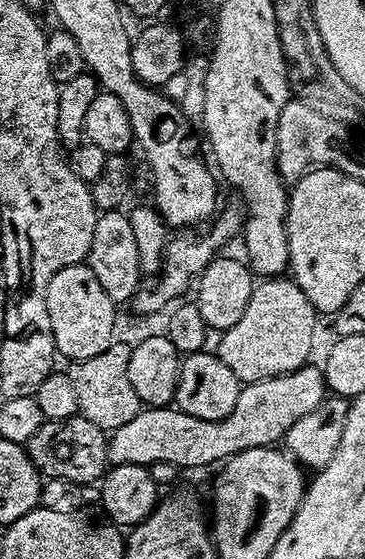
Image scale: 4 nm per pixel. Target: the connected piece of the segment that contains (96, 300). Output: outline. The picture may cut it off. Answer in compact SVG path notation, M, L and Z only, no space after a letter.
M88 264L72 265L59 270L49 281L45 306L47 315L51 315L51 323L47 328L53 332L56 352L60 356L62 353L63 356L69 357L70 362L91 359L91 355L99 355L99 351L107 351L107 347L113 344L115 340L115 334L113 334L115 303L109 298L107 291L103 291L103 287L99 287L99 279L95 279L95 271L91 271Z

